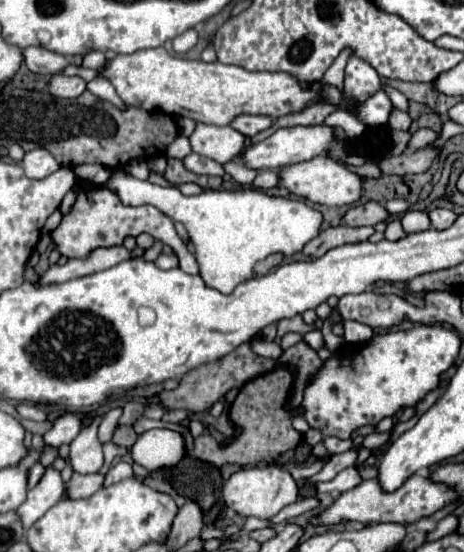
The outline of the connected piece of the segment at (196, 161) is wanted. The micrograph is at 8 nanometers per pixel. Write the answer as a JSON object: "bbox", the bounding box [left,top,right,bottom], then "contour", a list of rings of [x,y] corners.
{"bbox":[183,153,225,177],"contour":[[[189,153],[189,155],[183,159],[183,165],[185,165],[189,171],[197,173],[197,175],[219,175],[219,177],[223,177],[223,173],[225,173],[219,163],[215,163],[213,159],[207,159],[207,157],[203,157],[203,155],[197,155],[197,153]]]}

